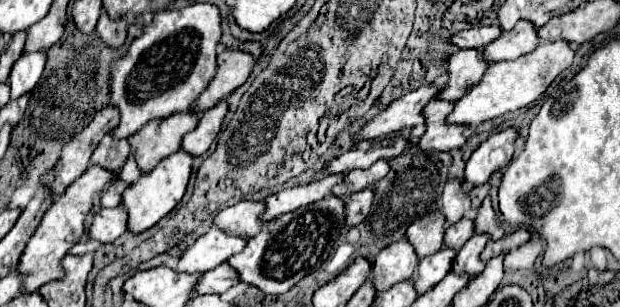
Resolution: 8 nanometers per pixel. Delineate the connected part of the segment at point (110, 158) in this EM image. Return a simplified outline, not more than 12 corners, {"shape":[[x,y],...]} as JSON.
{"shape":[[105,134],[91,166],[119,174],[129,158],[129,142]]}

